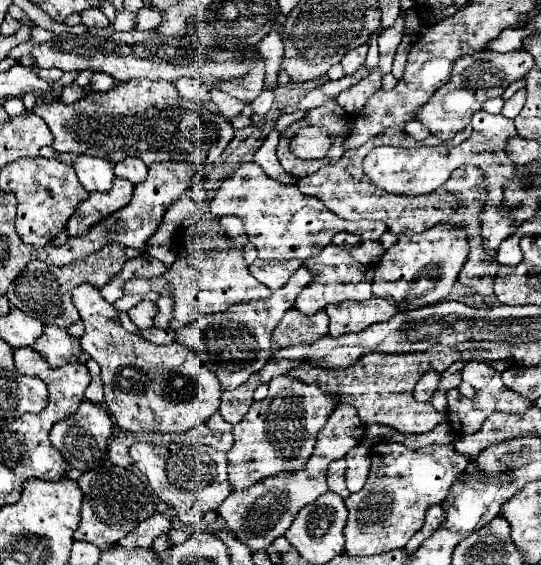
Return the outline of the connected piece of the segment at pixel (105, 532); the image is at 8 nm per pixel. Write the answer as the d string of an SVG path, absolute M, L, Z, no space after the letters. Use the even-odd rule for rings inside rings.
M100 467L94 471L86 471L78 477L78 485L84 491L82 503L82 521L74 533L76 541L86 541L96 545L98 549L108 549L118 543L118 539L126 537L138 523L148 519L154 511L154 495L148 485L128 469L122 467Z

